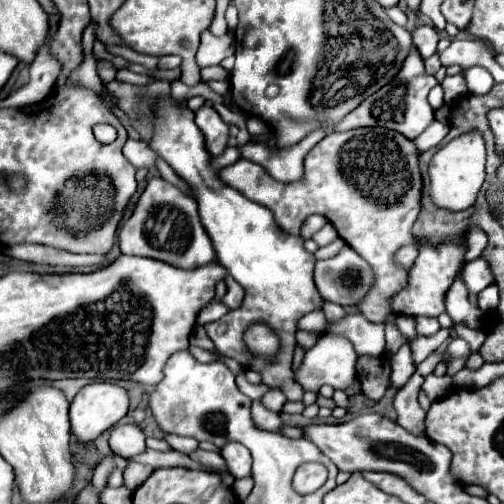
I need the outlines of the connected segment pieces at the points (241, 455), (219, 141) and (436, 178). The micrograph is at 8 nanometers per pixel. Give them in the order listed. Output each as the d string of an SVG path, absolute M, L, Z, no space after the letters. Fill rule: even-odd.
M228 442L220 454L226 458L228 462L228 468L230 468L230 474L234 478L244 478L244 476L250 476L250 470L252 470L252 456L248 452L248 448L240 442Z
M204 104L198 112L196 112L196 124L198 128L204 132L206 136L206 148L212 156L220 156L226 146L228 146L228 138L230 138L230 126L220 118L220 114Z
M470 130L442 146L430 166L430 198L434 206L444 208L444 210L466 210L468 206L474 204L474 196L478 196L482 184L484 184L484 138L478 130Z

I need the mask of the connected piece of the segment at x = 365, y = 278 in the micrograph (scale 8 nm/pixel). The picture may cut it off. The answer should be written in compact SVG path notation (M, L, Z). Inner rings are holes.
M342 246L336 256L316 262L314 282L324 300L340 306L356 306L370 292L374 272L350 246Z

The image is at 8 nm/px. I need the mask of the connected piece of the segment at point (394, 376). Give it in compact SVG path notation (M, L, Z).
M404 344L392 358L390 358L390 368L392 368L392 374L390 374L390 380L392 380L392 386L404 386L410 376L414 374L414 364L412 364L412 356L410 356L410 348L408 344Z

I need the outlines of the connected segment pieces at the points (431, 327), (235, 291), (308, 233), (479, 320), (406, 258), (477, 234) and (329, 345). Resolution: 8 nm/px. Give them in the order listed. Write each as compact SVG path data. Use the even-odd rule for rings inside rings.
M416 316L414 322L416 322L416 332L420 336L432 336L432 334L436 334L440 330L438 320L430 318L430 316Z
M226 278L226 286L228 286L228 294L224 296L224 304L228 306L228 308L238 308L240 304L242 304L242 300L244 300L244 288L234 280L234 278Z
M313 214L308 216L306 220L304 220L304 223L301 227L301 236L307 240L311 239L312 236L318 232L326 223L328 220L319 214Z
M462 274L456 276L446 294L446 312L454 324L464 324L468 328L482 328L484 324L484 312L478 306L472 306L468 300L468 288L462 280Z
M404 246L404 248L398 250L396 260L398 260L404 268L410 268L410 266L414 264L416 256L418 256L418 248L416 248L416 246Z
M472 228L466 236L466 262L472 262L482 256L486 248L486 234L480 228Z
M322 334L318 338L318 342L310 350L306 350L302 364L294 372L294 382L298 382L302 386L302 390L314 392L314 394L318 394L318 390L324 384L328 384L332 388L348 388L356 380L354 366L356 366L356 352L352 348L352 344L346 338L332 338L332 334Z

